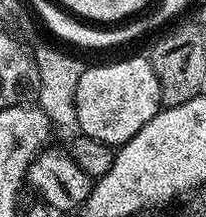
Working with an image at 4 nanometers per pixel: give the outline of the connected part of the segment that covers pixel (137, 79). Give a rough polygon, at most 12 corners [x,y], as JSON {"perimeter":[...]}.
{"perimeter":[[150,59],[84,67],[80,133],[118,146],[161,111]]}

